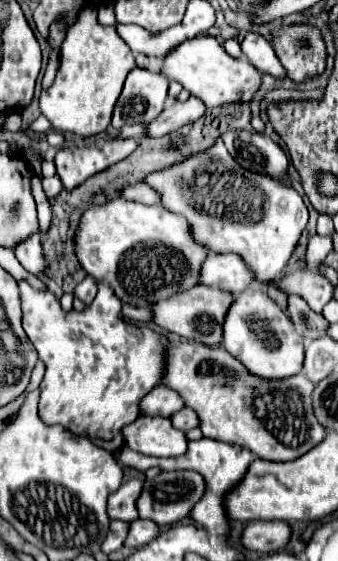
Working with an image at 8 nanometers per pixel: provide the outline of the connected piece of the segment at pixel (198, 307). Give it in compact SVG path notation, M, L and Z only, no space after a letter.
M195 285L191 287L191 291L181 291L179 295L171 295L171 299L161 299L159 303L151 303L149 311L153 315L153 323L161 329L167 329L179 337L191 339L191 341L199 341L203 345L219 345L221 343L221 327L223 327L223 317L231 305L231 295L221 291L221 289L213 289L213 287L205 287L205 285Z

